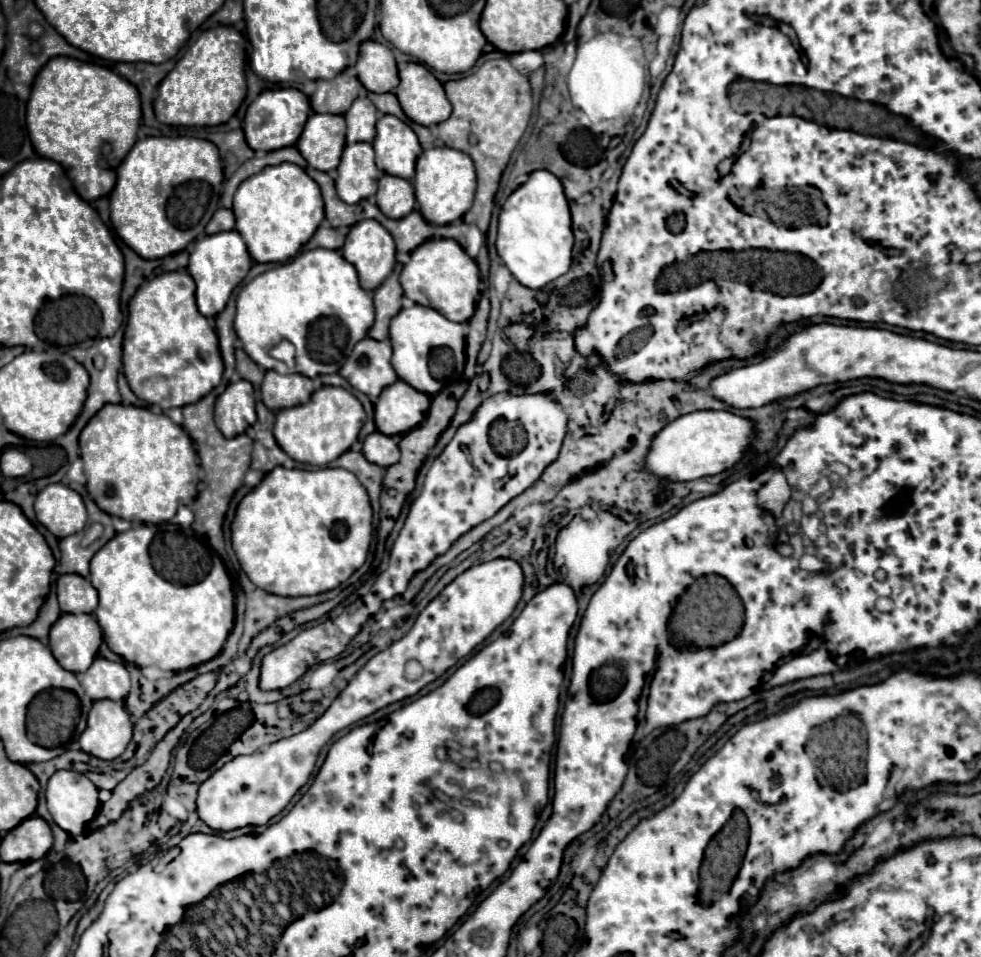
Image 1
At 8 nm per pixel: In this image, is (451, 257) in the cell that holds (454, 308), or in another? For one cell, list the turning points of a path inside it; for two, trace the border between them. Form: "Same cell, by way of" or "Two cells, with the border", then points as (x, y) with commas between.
Same cell, by way of (447, 283)

